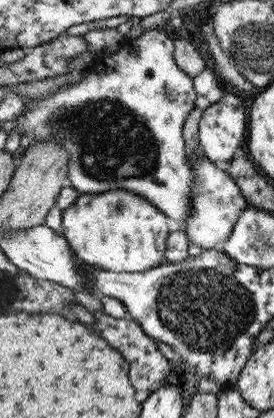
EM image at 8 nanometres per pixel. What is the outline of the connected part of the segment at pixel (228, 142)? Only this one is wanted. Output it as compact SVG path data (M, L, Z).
M223 90L218 102L209 105L198 124L200 149L209 161L231 161L235 150L243 144L247 116L243 102Z

